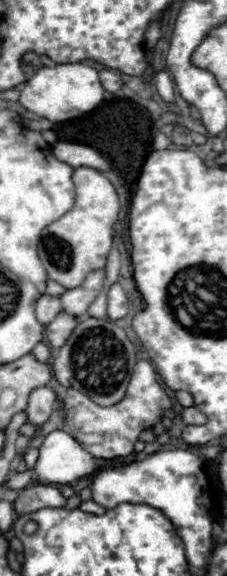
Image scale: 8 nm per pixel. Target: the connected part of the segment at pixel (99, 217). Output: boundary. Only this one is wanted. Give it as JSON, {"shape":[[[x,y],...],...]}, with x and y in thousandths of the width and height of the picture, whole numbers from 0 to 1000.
{"shape":[[[335,292],[317,302],[335,323],[335,351],[300,372],[185,399],[167,444],[220,486],[264,490],[282,500],[335,500],[405,469],[467,462],[502,420],[502,392],[529,372],[529,347],[493,316],[432,295]]]}

